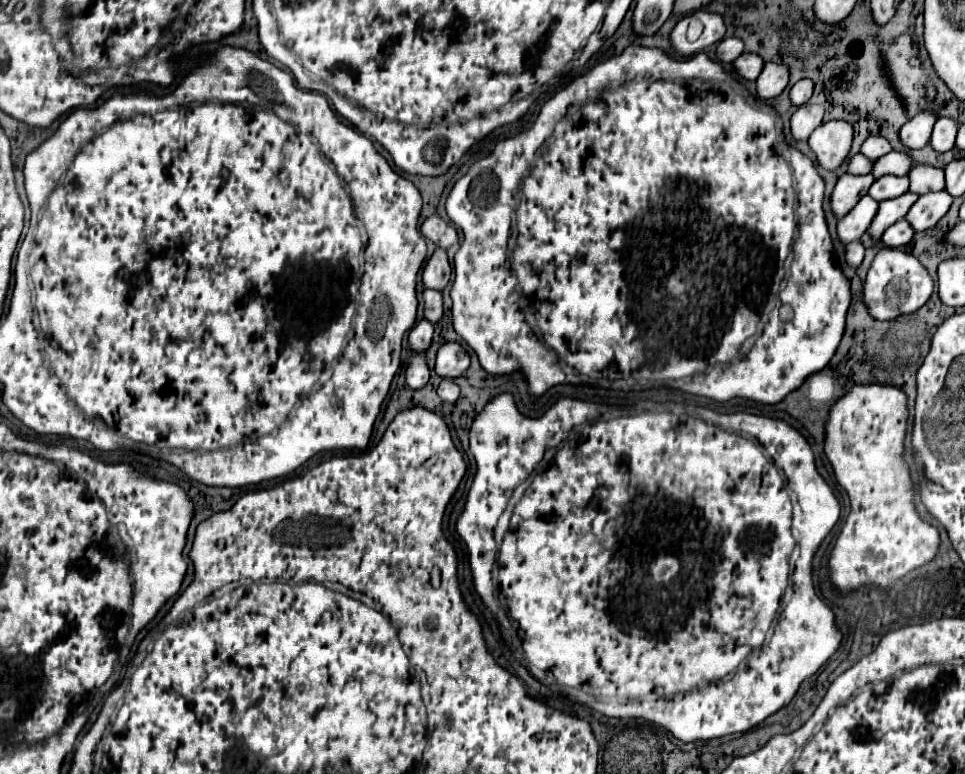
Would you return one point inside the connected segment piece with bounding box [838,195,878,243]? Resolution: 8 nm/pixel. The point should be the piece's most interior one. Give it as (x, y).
(855, 224)

